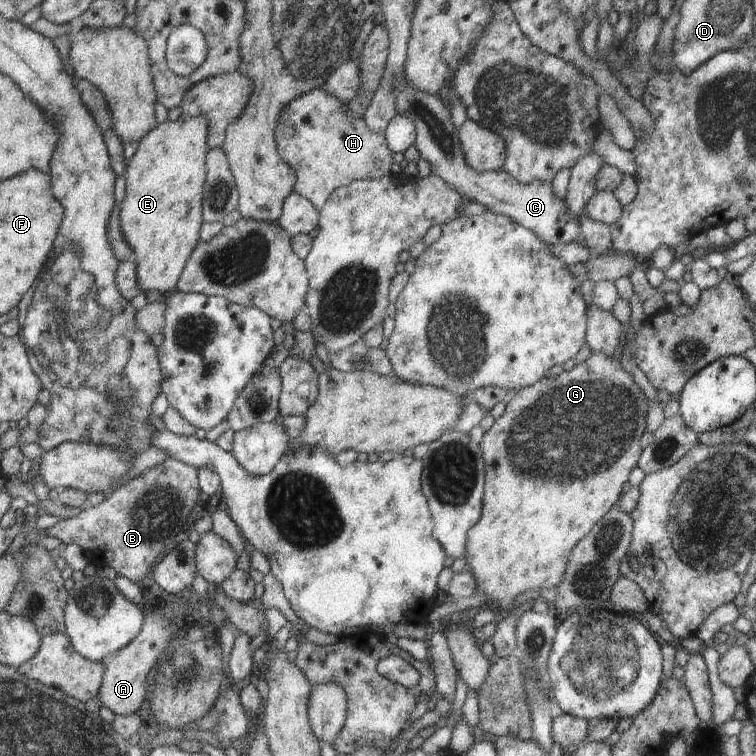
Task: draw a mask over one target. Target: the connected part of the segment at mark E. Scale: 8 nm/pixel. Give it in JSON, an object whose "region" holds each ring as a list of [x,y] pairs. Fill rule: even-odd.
{"region":[[[196,116],[187,120],[167,120],[148,132],[138,144],[136,153],[126,168],[126,197],[121,203],[120,224],[126,244],[132,248],[136,262],[138,286],[144,292],[166,292],[176,289],[186,264],[200,242],[200,230],[203,225],[202,190],[206,180],[206,158],[210,152],[208,146],[208,128],[210,122],[206,116]]]}

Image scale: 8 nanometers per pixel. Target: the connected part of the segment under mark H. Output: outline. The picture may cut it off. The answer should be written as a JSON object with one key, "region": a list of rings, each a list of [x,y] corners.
{"region":[[[315,89],[290,100],[280,110],[276,122],[274,132],[276,150],[284,162],[296,172],[297,180],[293,192],[312,202],[312,205],[320,211],[336,188],[356,180],[374,180],[374,178],[389,176],[391,172],[392,156],[386,146],[385,134],[370,130],[364,118],[348,116],[346,110],[348,110],[346,103],[330,96],[324,90]]]}

